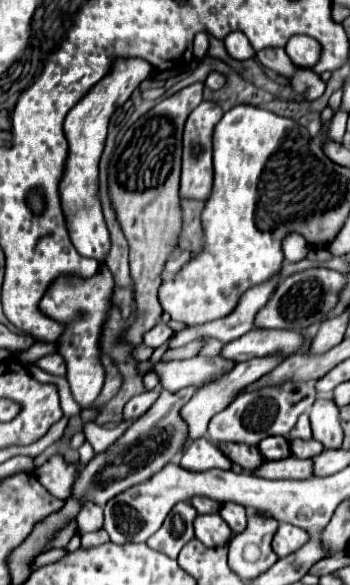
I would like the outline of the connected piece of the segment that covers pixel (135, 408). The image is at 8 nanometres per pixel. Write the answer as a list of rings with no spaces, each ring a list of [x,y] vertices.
[[[151,389],[151,391],[145,391],[141,395],[135,395],[123,409],[123,415],[127,421],[135,421],[139,419],[159,397],[159,389]]]

